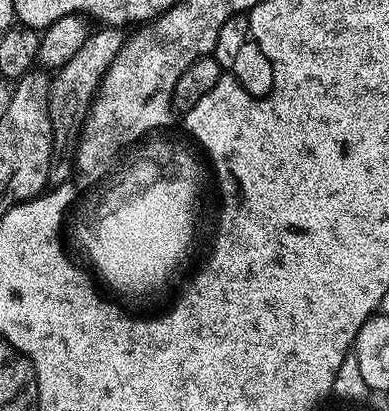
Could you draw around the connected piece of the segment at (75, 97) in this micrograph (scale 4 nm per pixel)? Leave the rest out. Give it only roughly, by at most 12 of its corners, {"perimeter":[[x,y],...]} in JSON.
{"perimeter":[[102,25],[53,72],[46,112],[55,140],[81,128],[101,75],[122,48]]}

